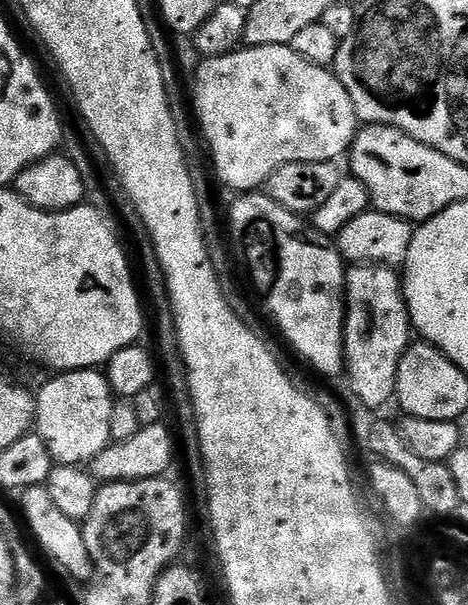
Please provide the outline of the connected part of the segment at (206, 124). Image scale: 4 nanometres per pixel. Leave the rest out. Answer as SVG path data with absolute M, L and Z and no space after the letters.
M249 45L234 49L231 53L220 53L217 57L202 58L198 63L200 65L199 70L195 73L195 105L193 101L193 113L197 118L202 140L209 150L210 160L211 157L215 160L215 173L229 188L239 189L235 191L255 191L266 186L269 175L273 175L273 171L277 171L277 167L281 167L285 163L293 163L294 161L334 161L342 158L342 153L344 156L350 150L351 142L354 141L361 122L355 116L353 99L349 99L349 91L345 91L345 87L339 82L339 78L335 76L330 68L314 65L305 59L301 59L301 55L297 55L297 51L293 51L290 45L261 45L259 47Z

